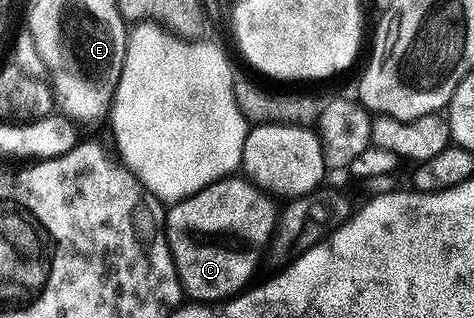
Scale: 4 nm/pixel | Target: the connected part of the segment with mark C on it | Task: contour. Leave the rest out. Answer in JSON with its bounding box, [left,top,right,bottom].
[166,174,278,302]

